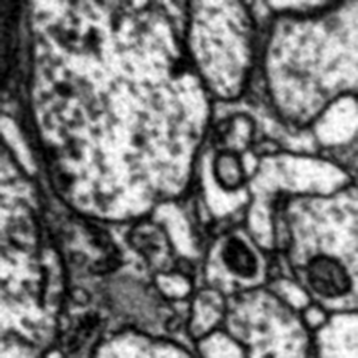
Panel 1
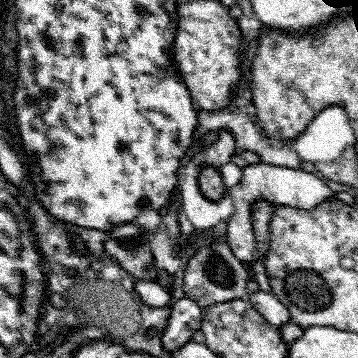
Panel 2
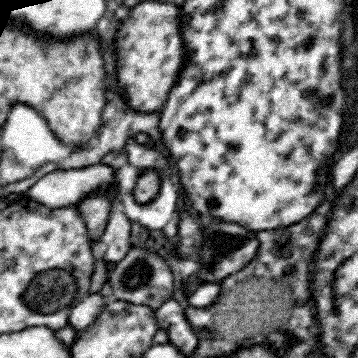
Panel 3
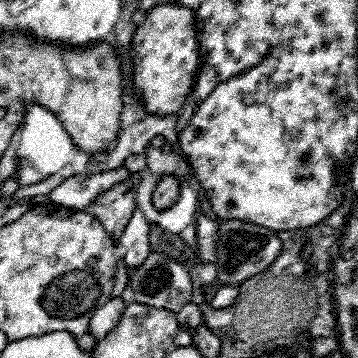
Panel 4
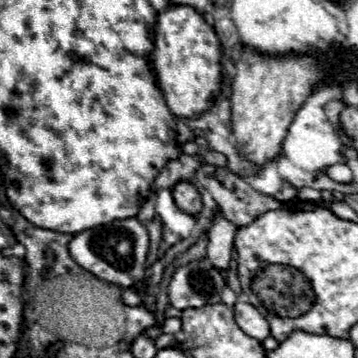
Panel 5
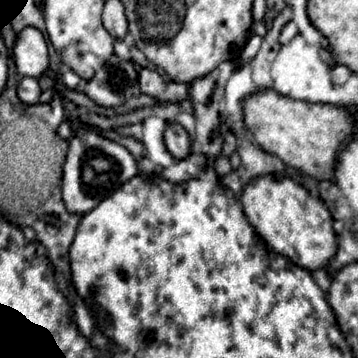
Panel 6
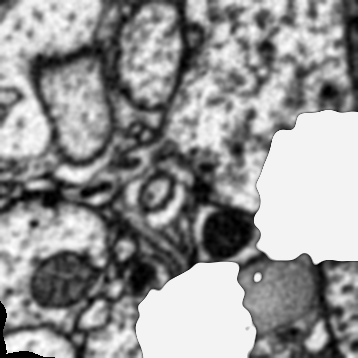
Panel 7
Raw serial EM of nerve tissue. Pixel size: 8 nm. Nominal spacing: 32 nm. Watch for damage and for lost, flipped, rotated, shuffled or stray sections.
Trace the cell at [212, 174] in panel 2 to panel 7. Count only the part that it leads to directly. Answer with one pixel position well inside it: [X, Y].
[155, 193]

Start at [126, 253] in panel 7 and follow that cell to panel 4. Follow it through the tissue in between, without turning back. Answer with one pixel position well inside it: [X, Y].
[135, 239]

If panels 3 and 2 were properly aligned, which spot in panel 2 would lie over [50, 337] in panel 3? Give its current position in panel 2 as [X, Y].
[307, 337]

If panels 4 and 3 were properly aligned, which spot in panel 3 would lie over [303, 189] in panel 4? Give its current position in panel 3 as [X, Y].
[284, 189]

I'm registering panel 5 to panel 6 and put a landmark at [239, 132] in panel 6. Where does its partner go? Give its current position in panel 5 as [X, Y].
[230, 156]

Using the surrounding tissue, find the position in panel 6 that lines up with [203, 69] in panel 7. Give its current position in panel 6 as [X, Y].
[244, 250]

